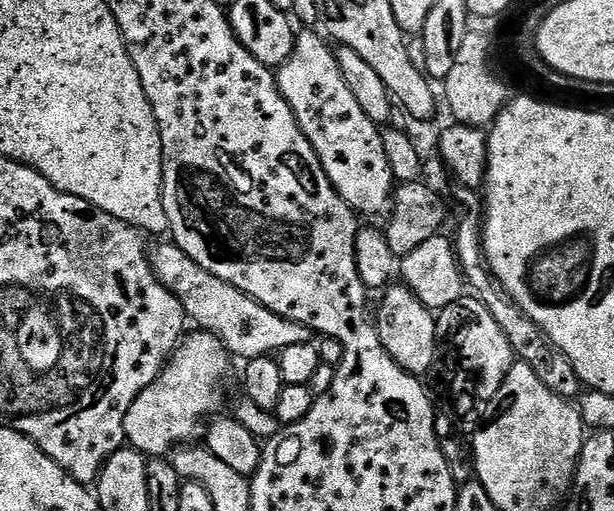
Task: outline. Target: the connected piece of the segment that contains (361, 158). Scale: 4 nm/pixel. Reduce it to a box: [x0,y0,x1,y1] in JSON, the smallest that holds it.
[276,30,396,216]

